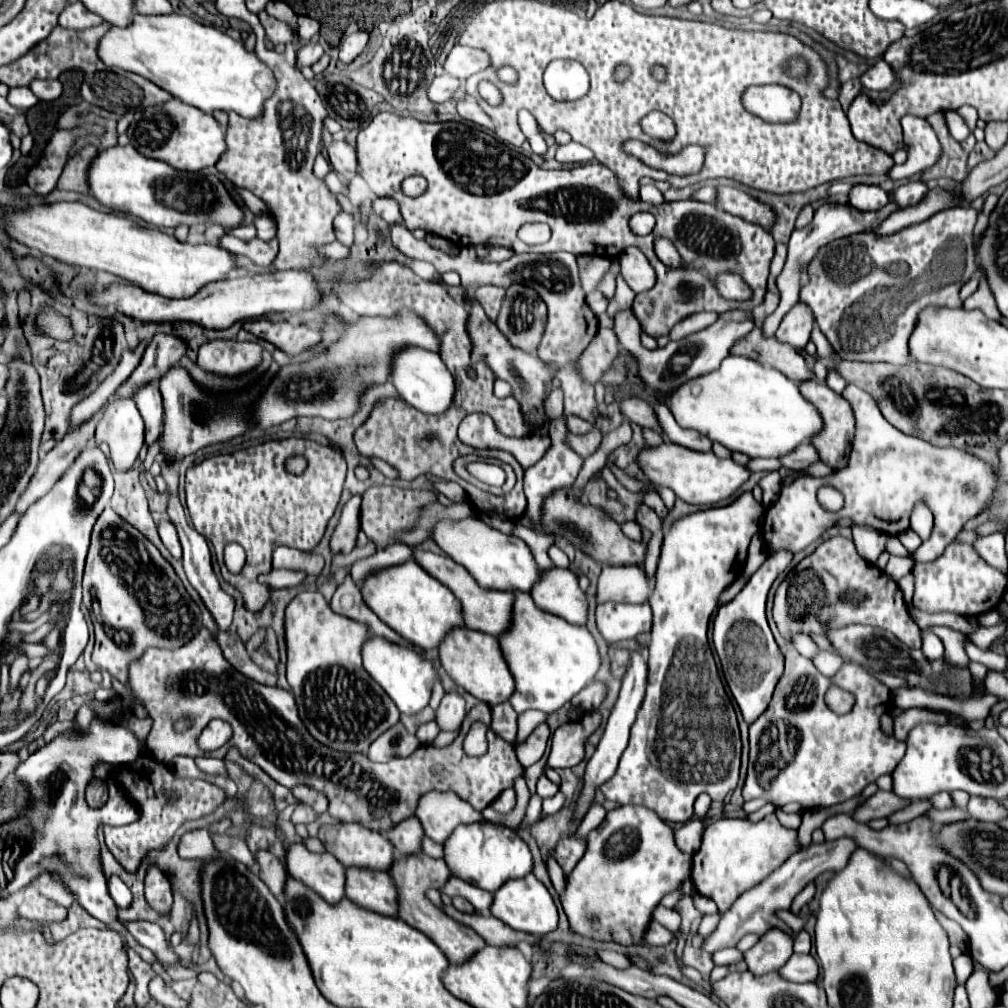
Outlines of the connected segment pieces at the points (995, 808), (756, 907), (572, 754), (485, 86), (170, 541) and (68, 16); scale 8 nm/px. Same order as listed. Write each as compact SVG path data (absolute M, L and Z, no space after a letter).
M971 797L967 811L973 819L989 823L997 823L1007 817L1007 809L1003 805L999 805L995 799L983 799L983 797Z
M841 837L835 841L825 841L825 843L811 843L809 847L799 849L793 853L781 867L777 867L767 879L763 879L759 885L753 889L745 891L725 913L721 913L721 921L717 929L705 939L703 949L709 953L715 953L717 949L723 949L727 945L737 945L737 941L747 935L747 933L759 933L763 935L771 927L781 927L784 932L793 935L794 932L783 921L779 921L773 913L777 909L789 909L793 897L807 885L811 883L819 873L823 871L839 871L843 865L847 865L849 855L857 849L859 845L851 837Z
M585 713L579 721L565 723L553 733L553 747L547 759L547 767L573 767L585 755L585 739L599 727L599 713Z
M481 81L479 83L479 95L493 107L497 107L501 103L501 91L495 85L491 85L491 81Z
M161 521L157 529L159 529L159 537L165 543L165 547L171 551L171 555L175 559L179 559L181 557L181 545L179 545L179 537L177 537L175 525L171 521Z
M81 1L69 5L59 15L59 25L65 27L65 29L73 29L73 31L83 31L83 29L89 29L89 27L97 27L99 23L103 23L103 17L89 11L85 5L81 5Z

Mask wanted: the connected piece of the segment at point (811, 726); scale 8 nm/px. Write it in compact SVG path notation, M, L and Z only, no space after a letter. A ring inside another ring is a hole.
M789 649L785 655L785 673L779 679L771 705L749 727L751 755L749 755L749 773L743 787L745 801L763 797L771 801L775 807L783 807L787 803L799 803L803 809L811 811L849 801L857 797L869 783L875 783L881 775L891 775L905 753L905 741L885 735L879 727L879 719L887 711L889 703L891 703L889 689L881 685L877 679L873 679L861 665L847 661L833 679L827 679L817 671L813 661L795 653L795 649ZM831 683L855 695L855 707L851 709L849 715L835 715L833 711L827 709L823 695Z

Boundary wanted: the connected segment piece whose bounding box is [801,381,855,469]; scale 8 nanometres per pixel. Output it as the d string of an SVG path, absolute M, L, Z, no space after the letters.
M805 381L805 383L801 383L801 389L803 389L803 397L807 397L819 409L819 413L823 413L823 421L825 421L823 433L819 433L819 437L815 437L815 441L813 441L815 449L819 451L819 457L821 457L821 461L825 465L829 465L831 469L841 469L843 467L843 459L847 455L847 449L849 449L849 445L853 441L853 435L855 435L853 409L851 409L849 401L843 395L837 395L835 391L831 391L823 383Z

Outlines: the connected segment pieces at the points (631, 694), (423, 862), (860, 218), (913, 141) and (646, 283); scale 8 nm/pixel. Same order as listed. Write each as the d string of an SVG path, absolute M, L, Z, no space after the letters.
M631 653L629 657L629 665L627 665L627 671L623 675L623 687L621 687L621 693L619 693L619 699L609 715L609 721L605 725L605 733L593 753L593 757L589 759L587 763L587 769L585 769L585 791L583 791L583 797L579 799L579 815L587 811L591 799L593 799L593 791L597 785L603 785L607 779L611 779L619 767L619 757L623 755L623 751L627 749L627 743L629 743L629 731L635 723L635 715L639 711L639 705L643 703L645 699L645 687L647 687L647 661L641 653Z
M419 853L415 857L403 857L399 865L391 867L391 875L395 875L395 885L399 885L399 917L407 921L407 925L423 931L447 955L451 965L467 963L477 951L485 947L485 941L479 933L447 917L425 897L425 889L429 889L429 883L447 883L447 879L451 877L451 871L443 859L433 859L425 853Z
M891 201L887 207L883 207L883 209L879 209L879 211L873 211L873 213L871 213L871 211L859 211L859 209L851 207L851 205L825 203L825 205L821 205L821 207L815 211L815 217L813 217L811 225L807 225L807 227L803 227L803 229L795 229L793 235L791 235L791 239L789 239L789 253L787 253L785 267L783 267L783 271L781 271L779 277L777 277L777 289L779 289L779 293L781 293L781 303L779 303L779 307L775 309L775 313L771 313L769 317L765 317L763 327L761 327L763 335L765 335L765 337L773 337L773 335L775 335L775 329L777 329L779 323L781 323L781 317L799 301L799 285L801 285L801 279L803 279L805 265L811 261L811 257L817 253L817 249L819 249L823 243L827 245L827 241L835 241L835 239L847 237L847 235L851 235L851 233L873 231L873 229L877 229L891 213L895 213L895 211L901 211L901 207L899 207L895 201Z
M905 115L901 119L903 127L903 139L905 139L905 149L909 153L905 165L893 165L887 171L887 177L891 181L907 179L923 169L933 167L939 161L941 155L941 143L927 123L927 119L917 117L917 115Z
M627 247L621 257L621 277L625 279L625 283L635 291L647 291L655 285L655 269L651 267L651 263L647 261L647 257L635 249L635 247Z

